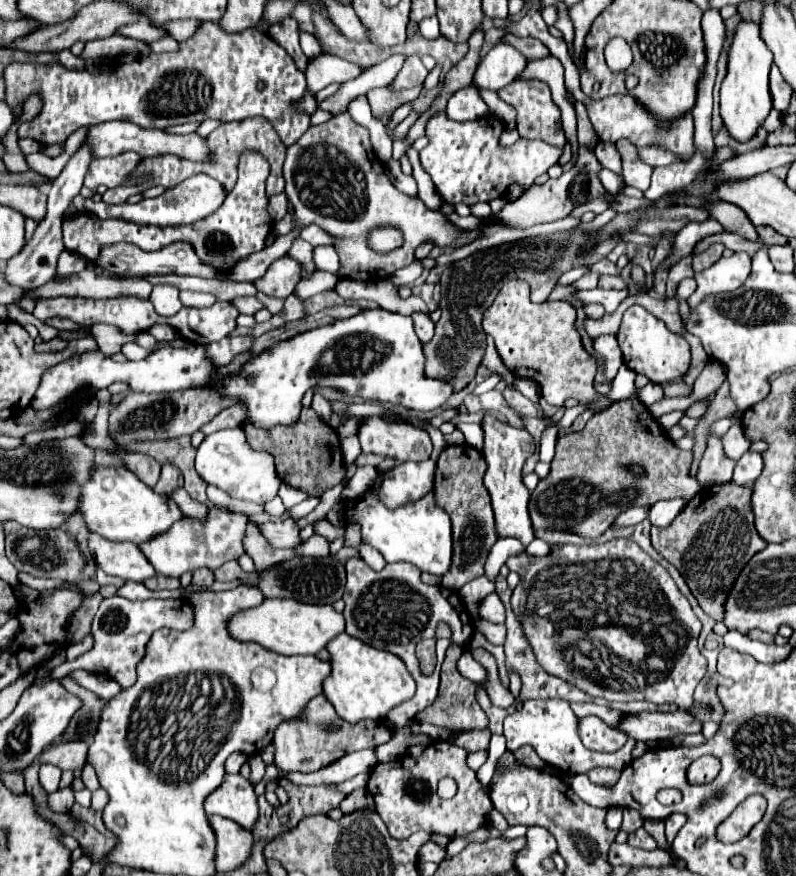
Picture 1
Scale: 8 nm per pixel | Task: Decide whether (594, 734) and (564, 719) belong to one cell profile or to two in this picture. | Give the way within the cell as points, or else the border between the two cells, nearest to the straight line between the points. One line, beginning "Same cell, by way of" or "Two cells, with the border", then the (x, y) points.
Two cells, with the border (580, 719), (579, 734), (581, 741), (589, 750), (608, 753), (616, 752), (625, 745), (629, 737)

